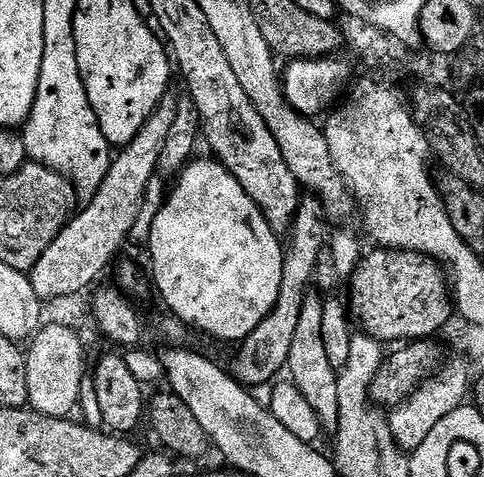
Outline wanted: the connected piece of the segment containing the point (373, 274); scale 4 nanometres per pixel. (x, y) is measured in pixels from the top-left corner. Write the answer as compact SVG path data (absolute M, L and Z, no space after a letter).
M378 247L377 252L362 255L349 283L347 308L352 317L363 324L362 331L373 335L377 340L401 340L397 342L412 342L436 337L441 327L448 325L455 316L455 305L451 299L449 284L444 272L424 253L409 253L392 248Z

